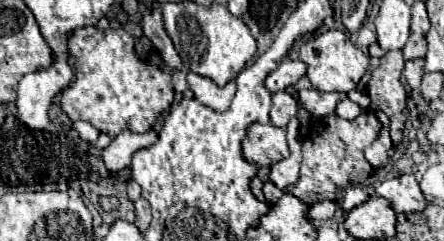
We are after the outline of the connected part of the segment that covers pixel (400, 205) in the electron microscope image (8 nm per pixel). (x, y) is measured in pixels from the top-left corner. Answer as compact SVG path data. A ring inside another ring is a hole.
M401 174L395 178L389 178L385 182L381 182L375 188L377 196L383 196L389 200L391 208L397 214L405 214L405 212L417 212L423 210L427 206L419 182L415 180L413 174Z

